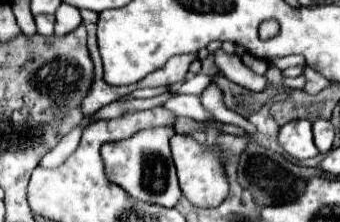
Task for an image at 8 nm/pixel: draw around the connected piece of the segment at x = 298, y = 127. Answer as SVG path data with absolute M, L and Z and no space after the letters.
M292 120L280 128L278 142L296 160L306 160L318 154L312 142L312 124L308 120Z

